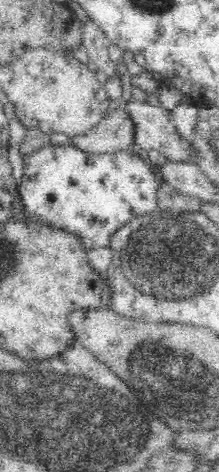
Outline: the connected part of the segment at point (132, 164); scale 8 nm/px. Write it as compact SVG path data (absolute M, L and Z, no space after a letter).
M50 145L24 158L22 182L18 186L22 215L46 227L66 229L76 235L86 248L108 247L110 237L124 223L138 215L150 213L158 206L156 192L161 181L146 161L131 150L121 153L84 153L74 146Z

